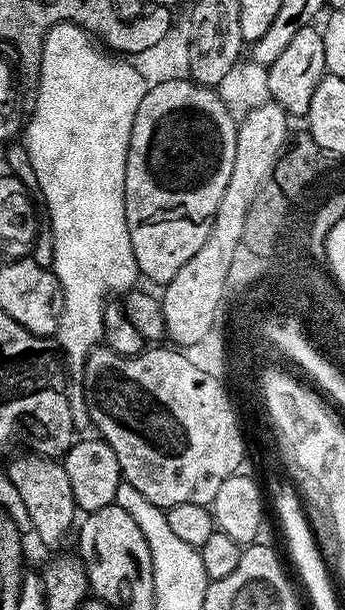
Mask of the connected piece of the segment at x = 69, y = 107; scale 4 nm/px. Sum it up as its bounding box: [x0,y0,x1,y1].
[24,21,148,431]

